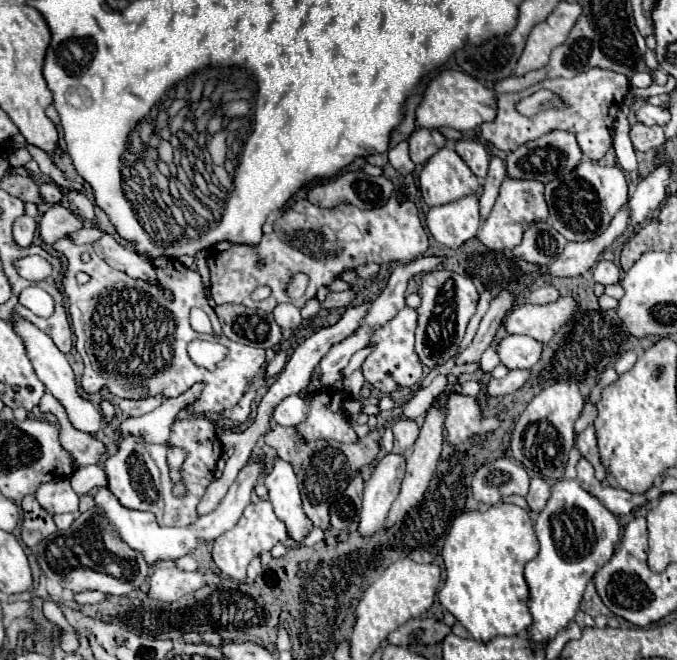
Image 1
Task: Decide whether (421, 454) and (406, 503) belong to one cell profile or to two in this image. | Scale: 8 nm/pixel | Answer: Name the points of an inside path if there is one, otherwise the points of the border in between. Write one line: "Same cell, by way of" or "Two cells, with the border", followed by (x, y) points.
Same cell, by way of (417, 479)

